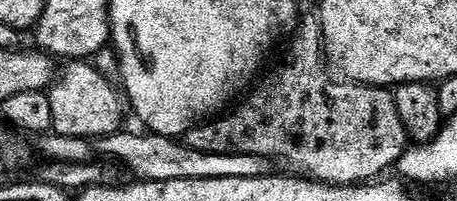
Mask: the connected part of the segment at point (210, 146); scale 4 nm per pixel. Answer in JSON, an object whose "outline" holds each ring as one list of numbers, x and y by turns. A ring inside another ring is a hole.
{"outline":[[318,16,306,17,302,18,298,26,299,38,292,43,291,50,287,53,288,65,281,66,260,89,252,88,251,98,244,105,236,104,226,115,190,129,185,135,185,144,202,153,236,153,270,157,276,162,288,161,297,168,294,170,302,171,308,178,333,185,370,182,382,174,379,173,382,169,387,169,390,165,392,168,409,147,407,132,397,115,395,94,387,87,358,83,338,85,327,74,329,65,325,60,323,26,320,25]]}

